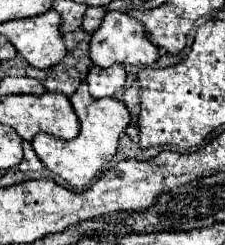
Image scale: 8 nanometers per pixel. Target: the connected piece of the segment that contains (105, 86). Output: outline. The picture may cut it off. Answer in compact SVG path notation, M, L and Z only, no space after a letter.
M118 63L108 69L98 69L98 65L94 65L92 71L88 71L86 81L88 81L92 97L96 97L96 99L114 97L116 91L120 87L124 87L124 83L126 83L126 67Z

